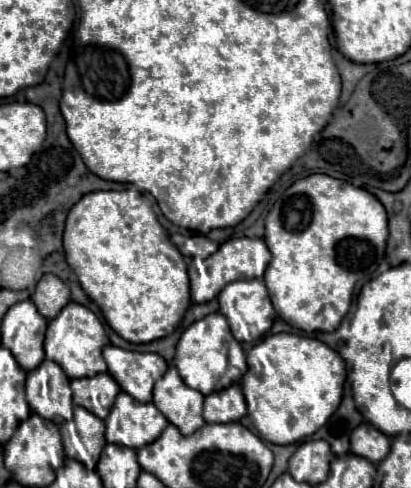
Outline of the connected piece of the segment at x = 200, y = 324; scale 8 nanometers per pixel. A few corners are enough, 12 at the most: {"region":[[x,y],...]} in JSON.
{"region":[[222,313],[182,333],[174,365],[202,395],[240,381],[245,351]]}

